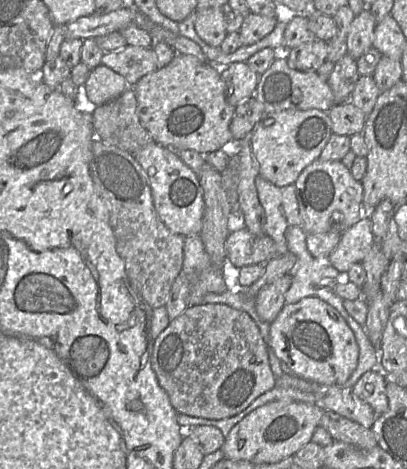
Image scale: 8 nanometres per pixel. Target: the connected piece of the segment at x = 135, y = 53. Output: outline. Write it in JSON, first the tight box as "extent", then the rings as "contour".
{"extent":[102,44,158,86],"contour":[[[129,44],[117,51],[104,52],[102,63],[122,75],[129,86],[134,86],[143,76],[158,68],[152,47]]]}

